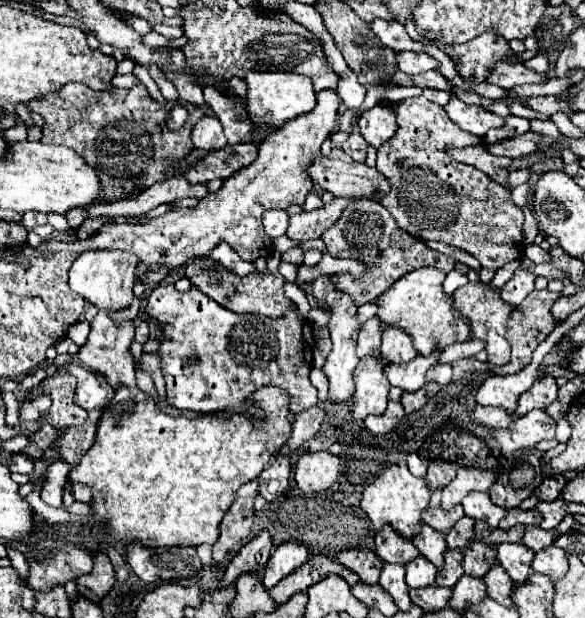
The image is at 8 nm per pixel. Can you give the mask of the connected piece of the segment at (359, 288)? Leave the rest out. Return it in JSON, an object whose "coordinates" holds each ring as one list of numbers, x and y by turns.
{"coordinates":[[362,199,362,201,350,203,342,211,340,219,322,233,322,241,324,241,326,251,330,255,346,257,346,253,352,253,350,257,360,259,360,261,370,265,370,281,360,281,360,283,356,283,356,281,334,281,334,285,340,287,340,291,346,291,348,295,352,295,356,305,364,305,368,301,378,299,402,275,406,275,414,269,438,267,438,269,444,269,446,273,450,273,456,267,456,259,446,257,438,251,432,251,420,239,412,237,410,233,404,233,404,229,400,229,396,225,396,221,388,213,388,209,378,201,364,201]]}

